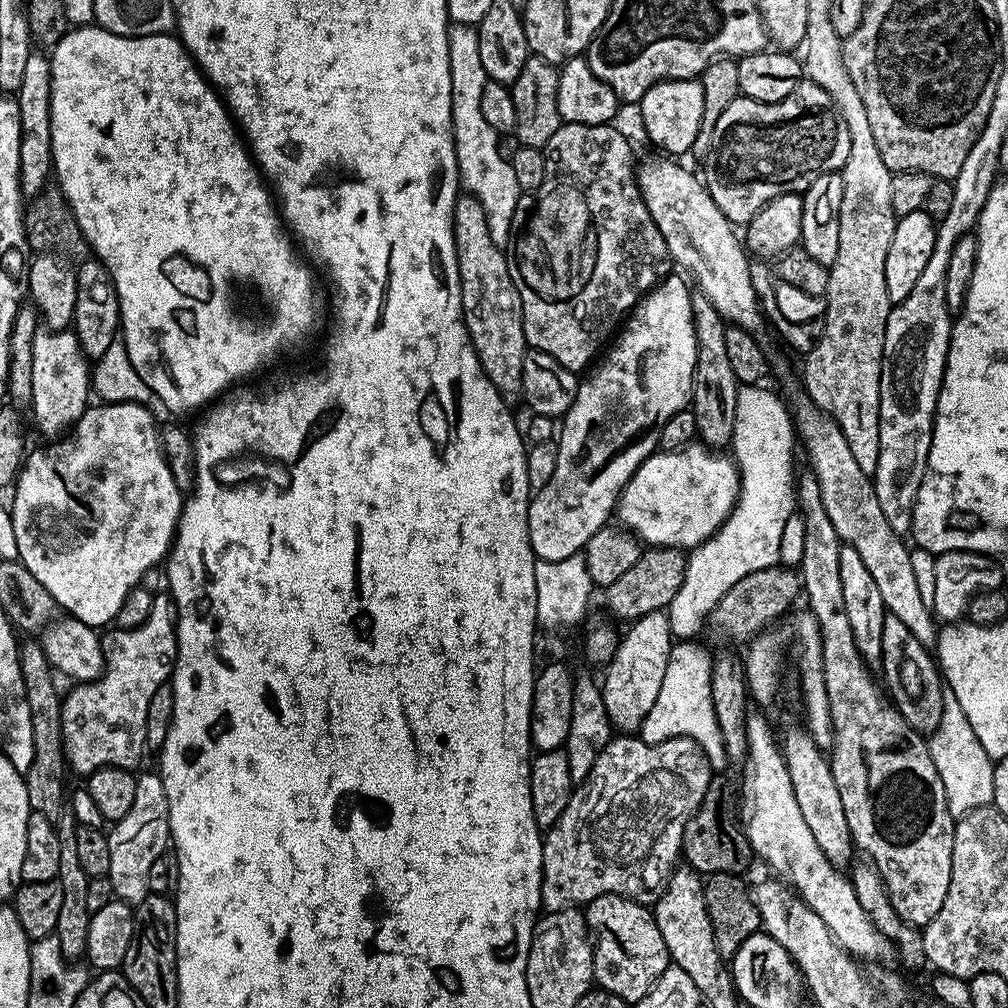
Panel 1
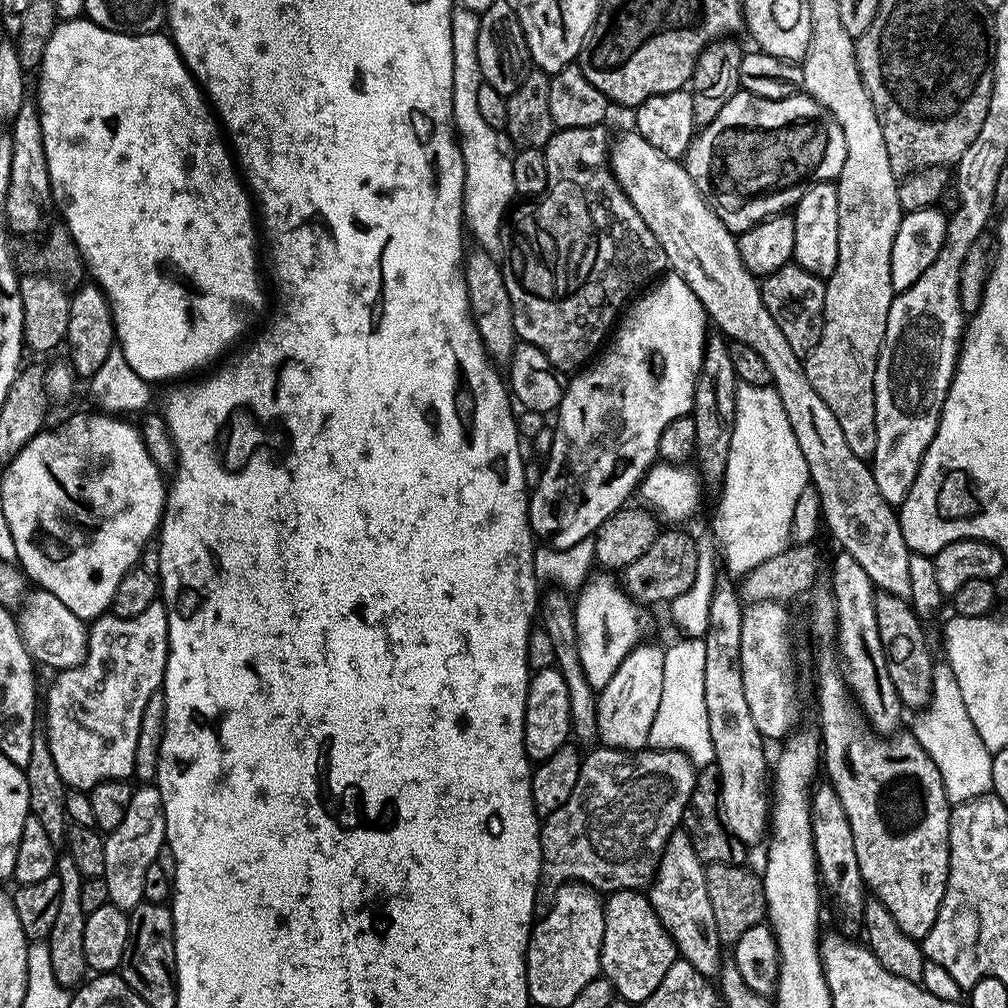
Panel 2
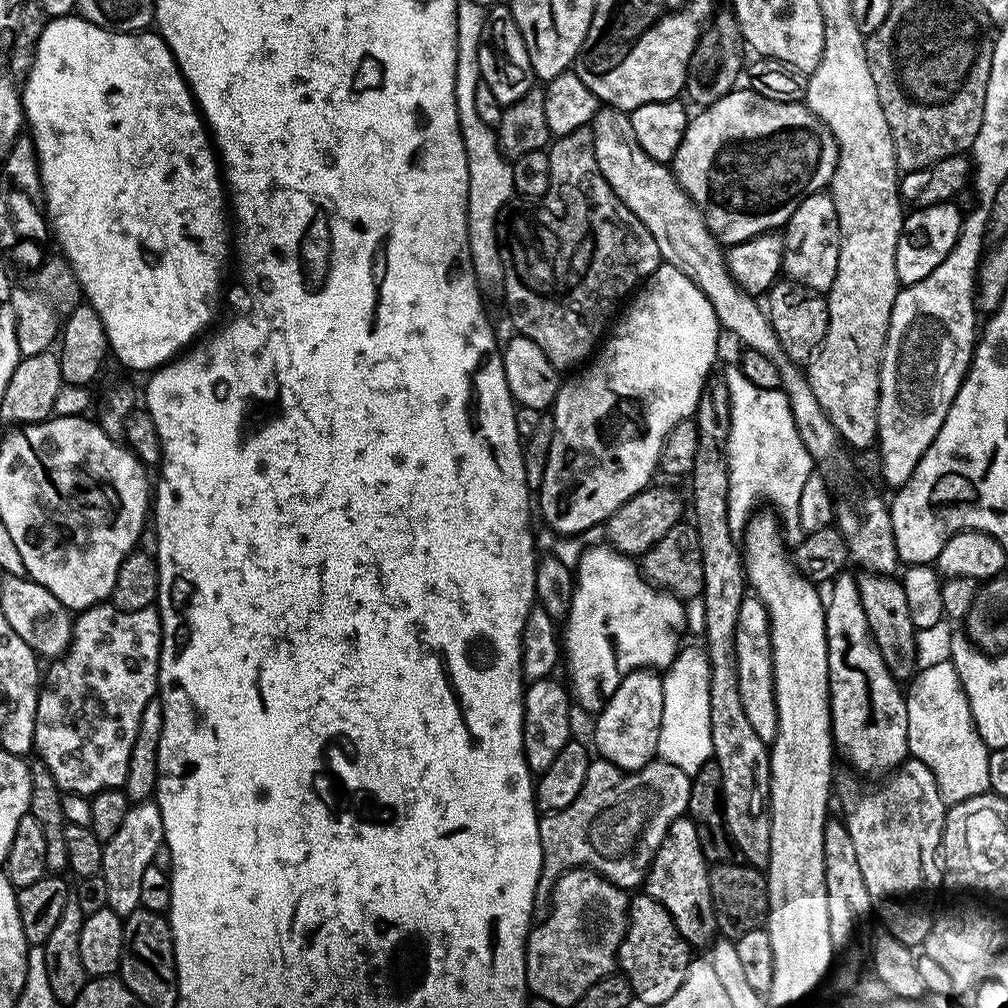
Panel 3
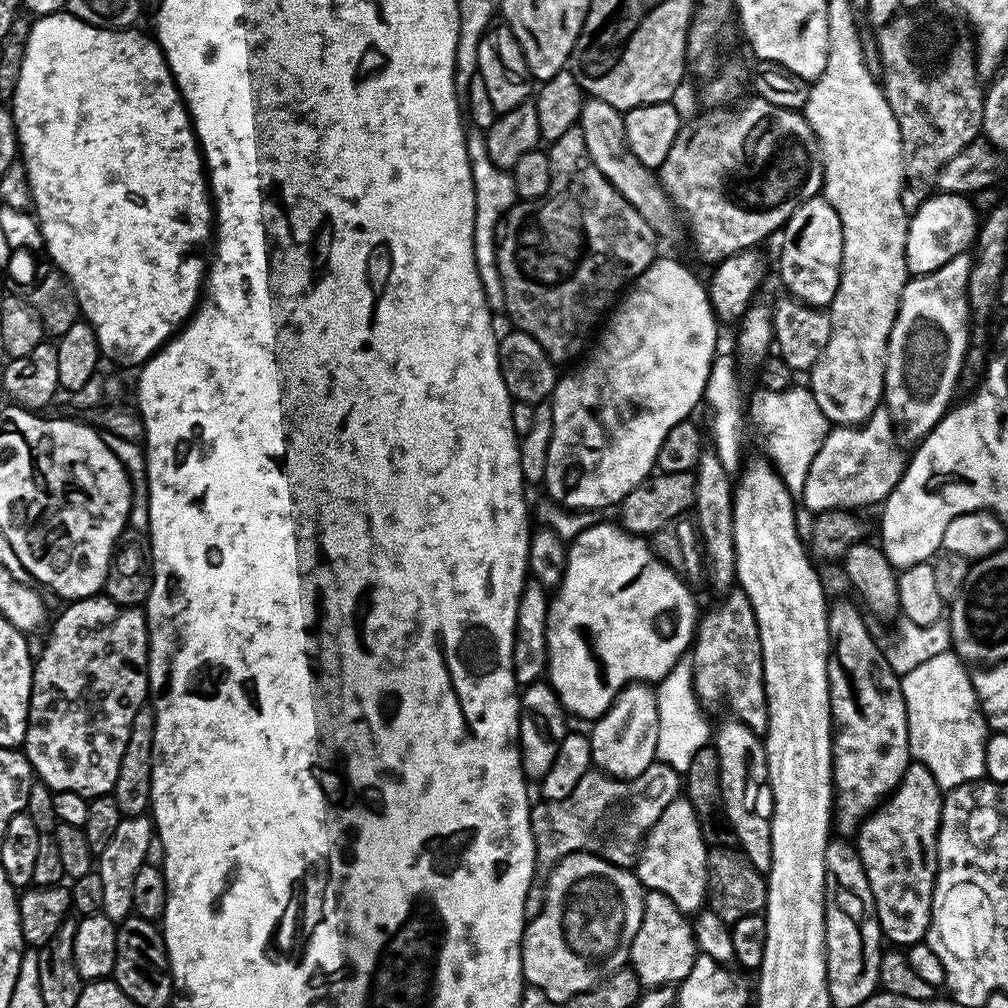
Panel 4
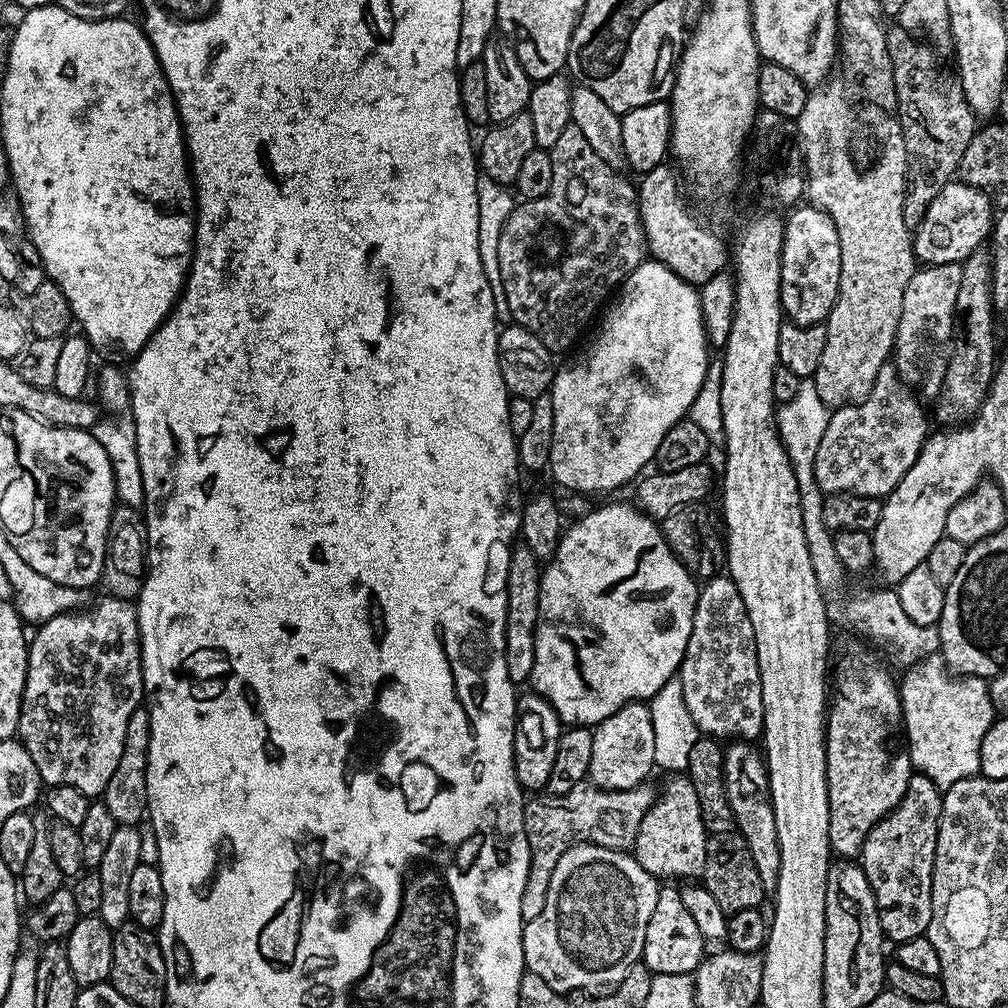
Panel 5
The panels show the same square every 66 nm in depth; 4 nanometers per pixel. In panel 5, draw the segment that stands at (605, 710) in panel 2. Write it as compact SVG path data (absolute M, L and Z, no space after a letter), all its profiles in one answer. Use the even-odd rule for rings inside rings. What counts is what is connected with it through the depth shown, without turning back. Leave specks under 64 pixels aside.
M633 702L622 706L610 718L595 725L592 733L594 738L594 751L590 757L590 770L588 771L591 783L606 790L630 790L637 788L639 784L649 779L648 775L654 772L654 722L650 718L648 704L644 702Z

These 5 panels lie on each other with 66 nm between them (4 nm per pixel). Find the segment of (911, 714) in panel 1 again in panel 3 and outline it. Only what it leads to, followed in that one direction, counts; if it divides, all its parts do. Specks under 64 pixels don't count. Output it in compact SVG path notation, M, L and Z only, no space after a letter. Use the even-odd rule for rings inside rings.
M864 570L861 573L856 585L862 594L862 608L866 610L866 620L870 622L874 642L880 647L882 662L886 662L890 674L898 682L911 681L918 671L916 663L918 629L914 626L914 622L910 622L910 609L906 603L903 583L892 574L881 574L875 570Z

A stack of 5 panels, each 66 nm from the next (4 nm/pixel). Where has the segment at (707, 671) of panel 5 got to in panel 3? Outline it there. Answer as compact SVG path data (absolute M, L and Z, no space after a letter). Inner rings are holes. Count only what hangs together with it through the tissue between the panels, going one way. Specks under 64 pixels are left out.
M746 596L739 608L735 648L742 710L746 710L746 718L750 718L750 726L754 726L758 738L762 738L764 744L771 745L772 739L776 736L776 699L772 685L772 639L769 634L768 611L755 596Z

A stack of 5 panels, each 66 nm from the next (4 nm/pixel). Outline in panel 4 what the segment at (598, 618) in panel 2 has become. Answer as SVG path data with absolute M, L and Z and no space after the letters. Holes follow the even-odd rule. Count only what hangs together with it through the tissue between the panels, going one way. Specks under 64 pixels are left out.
M619 523L613 524L592 524L584 528L572 544L567 545L568 557L564 577L559 587L554 590L554 595L548 602L548 617L546 618L546 646L548 647L548 670L546 673L547 683L558 694L560 705L565 713L581 716L587 722L599 720L600 715L607 710L614 702L614 698L628 684L637 682L659 682L660 679L670 671L680 660L685 659L686 653L693 646L693 639L697 632L698 611L696 612L696 600L692 592L687 588L685 577L673 570L669 564L664 563L655 553L653 545L643 536L635 536L628 532Z

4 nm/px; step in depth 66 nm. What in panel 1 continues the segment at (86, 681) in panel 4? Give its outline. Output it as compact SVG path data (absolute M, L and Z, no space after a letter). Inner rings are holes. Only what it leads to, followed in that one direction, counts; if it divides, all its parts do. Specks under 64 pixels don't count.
M157 595L149 612L148 620L137 628L117 627L114 632L105 631L100 645L104 651L104 675L98 680L77 683L61 699L62 742L67 767L87 778L94 770L106 766L136 770L141 767L140 759L146 753L146 709L150 697L158 686L169 683L176 663L176 629L174 627L174 608L167 595Z

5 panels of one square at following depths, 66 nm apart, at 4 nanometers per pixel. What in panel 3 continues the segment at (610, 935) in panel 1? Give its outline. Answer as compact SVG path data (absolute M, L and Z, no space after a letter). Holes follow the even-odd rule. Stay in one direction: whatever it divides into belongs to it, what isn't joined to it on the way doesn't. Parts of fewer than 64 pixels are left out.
M641 894L632 896L626 913L626 927L624 936L618 945L618 968L628 982L631 995L636 996L644 1004L659 1006L678 990L680 980L684 977L684 969L687 968L690 959L690 945L683 940L674 926L668 911L654 899L653 896Z

